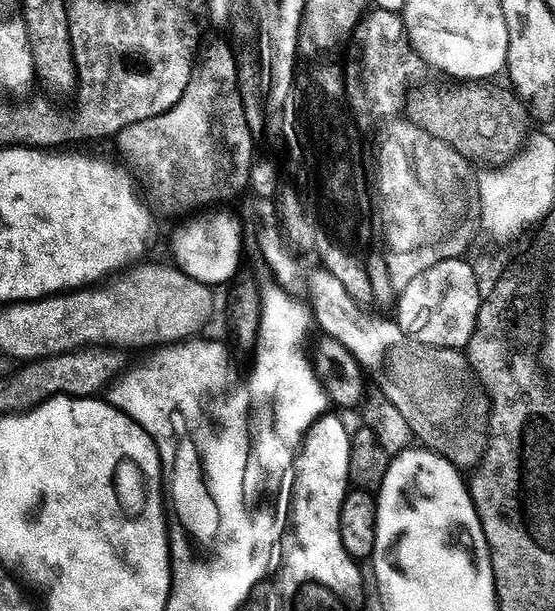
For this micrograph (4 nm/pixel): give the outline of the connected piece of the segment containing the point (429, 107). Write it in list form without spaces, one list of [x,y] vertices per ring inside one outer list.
[[[450,78],[442,79],[441,81],[443,82],[433,81],[434,80],[424,81],[417,87],[409,90],[409,92],[407,93],[407,104],[404,111],[406,119],[408,119],[412,124],[417,125],[423,131],[427,132],[431,137],[435,137],[443,141],[445,144],[450,145],[463,157],[474,163],[477,163],[478,165],[480,165],[479,163],[481,163],[483,164],[481,166],[486,166],[489,168],[498,168],[505,166],[518,153],[516,151],[521,144],[522,138],[527,137],[530,134],[532,128],[535,128],[535,121],[531,115],[530,110],[528,109],[526,103],[524,103],[524,101],[522,101],[522,99],[518,97],[517,93],[513,90],[512,87],[505,86],[505,89],[503,89],[502,92],[495,94],[494,90],[489,87],[492,85],[485,83],[484,81],[457,81]]]

